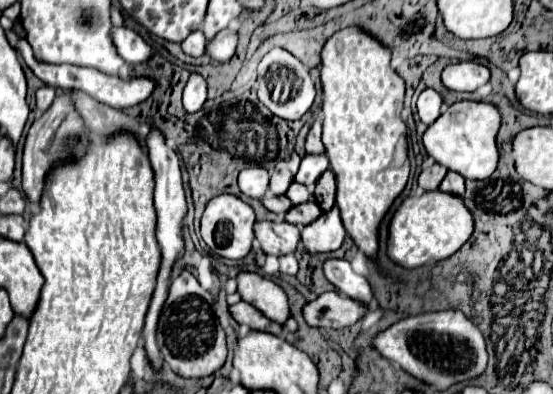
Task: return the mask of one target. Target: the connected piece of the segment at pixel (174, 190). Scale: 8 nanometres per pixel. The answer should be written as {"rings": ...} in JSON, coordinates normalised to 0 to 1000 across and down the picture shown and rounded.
{"rings":[[[269,322],[269,338],[266,338],[266,378],[269,378],[269,409],[277,419],[277,434],[280,434],[280,536],[284,536],[284,612],[288,612],[288,627],[291,627],[291,647],[295,647],[295,662],[291,662],[291,688],[288,688],[288,703],[284,703],[284,734],[277,744],[277,759],[273,759],[273,774],[269,774],[269,789],[266,789],[266,815],[262,815],[262,886],[266,886],[266,901],[277,921],[280,937],[291,931],[291,901],[288,901],[288,886],[280,876],[280,835],[284,835],[284,810],[288,810],[288,794],[291,794],[291,779],[295,779],[295,764],[302,754],[302,703],[309,693],[309,673],[320,662],[320,647],[324,637],[331,632],[331,596],[327,596],[327,561],[338,541],[338,520],[335,520],[335,490],[331,490],[331,464],[327,464],[327,434],[324,434],[324,404],[316,393],[316,383],[309,383],[302,368],[298,368],[298,348],[295,338],[284,327],[284,322]]]}

